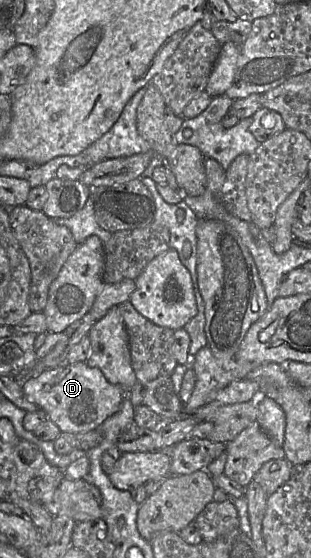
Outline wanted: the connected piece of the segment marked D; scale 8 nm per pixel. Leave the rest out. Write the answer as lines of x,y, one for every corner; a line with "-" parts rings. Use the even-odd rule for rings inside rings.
86,362
64,364
43,371
37,377
22,381
22,388
28,400
43,409
61,432
71,433
99,428
128,397
126,390
110,383
99,368
90,367

